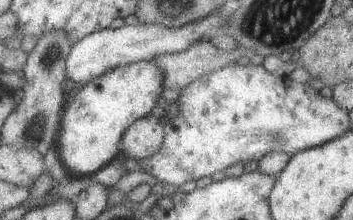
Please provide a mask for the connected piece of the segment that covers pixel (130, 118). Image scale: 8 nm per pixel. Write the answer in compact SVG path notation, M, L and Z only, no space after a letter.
M155 60L138 61L116 67L83 87L75 88L65 108L61 137L55 147L67 173L74 178L93 175L115 159L121 158L123 136L128 127L152 113L165 88L164 71Z

